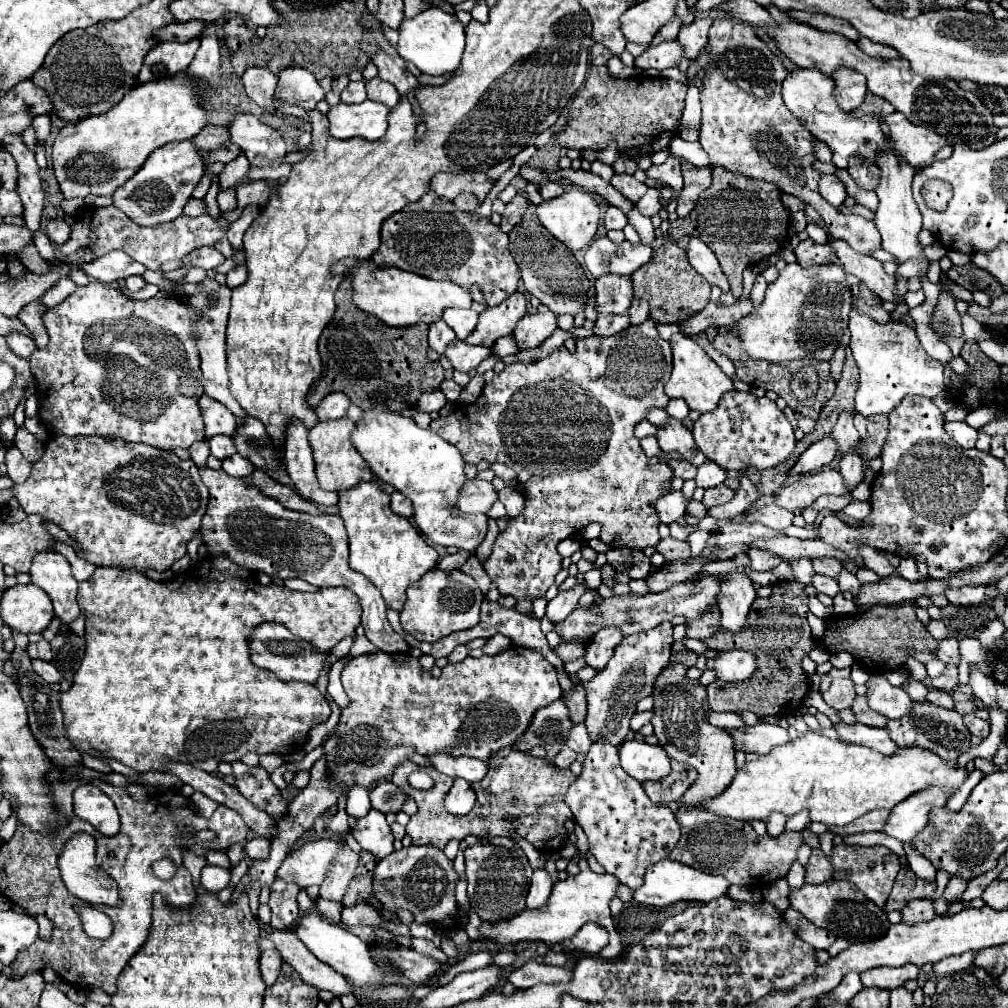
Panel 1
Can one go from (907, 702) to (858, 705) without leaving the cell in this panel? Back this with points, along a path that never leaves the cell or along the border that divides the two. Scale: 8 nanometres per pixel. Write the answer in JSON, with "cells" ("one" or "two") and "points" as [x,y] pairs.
{"cells":"two","points":[[866,695],[868,696],[869,706],[875,712],[880,712],[883,716],[886,716],[888,719]]}

